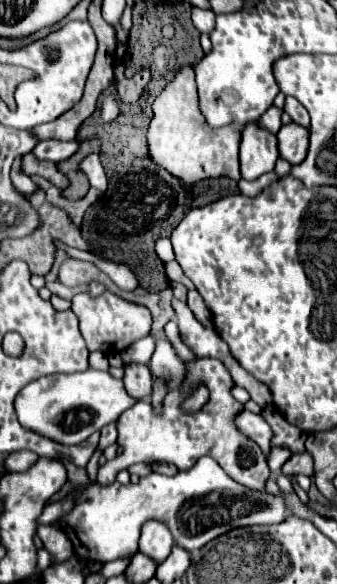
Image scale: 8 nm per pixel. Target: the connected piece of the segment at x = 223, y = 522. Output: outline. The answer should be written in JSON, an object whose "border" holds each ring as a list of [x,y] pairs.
{"border":[[[202,456],[190,470],[178,472],[176,476],[152,472],[140,478],[138,484],[94,484],[80,496],[76,508],[68,516],[60,518],[60,526],[68,532],[74,552],[80,558],[110,562],[138,552],[140,528],[152,518],[164,520],[170,526],[176,544],[184,544],[188,550],[198,550],[234,528],[280,524],[288,516],[290,510],[282,492],[274,496],[266,490],[250,490],[232,480],[212,458]]]}

